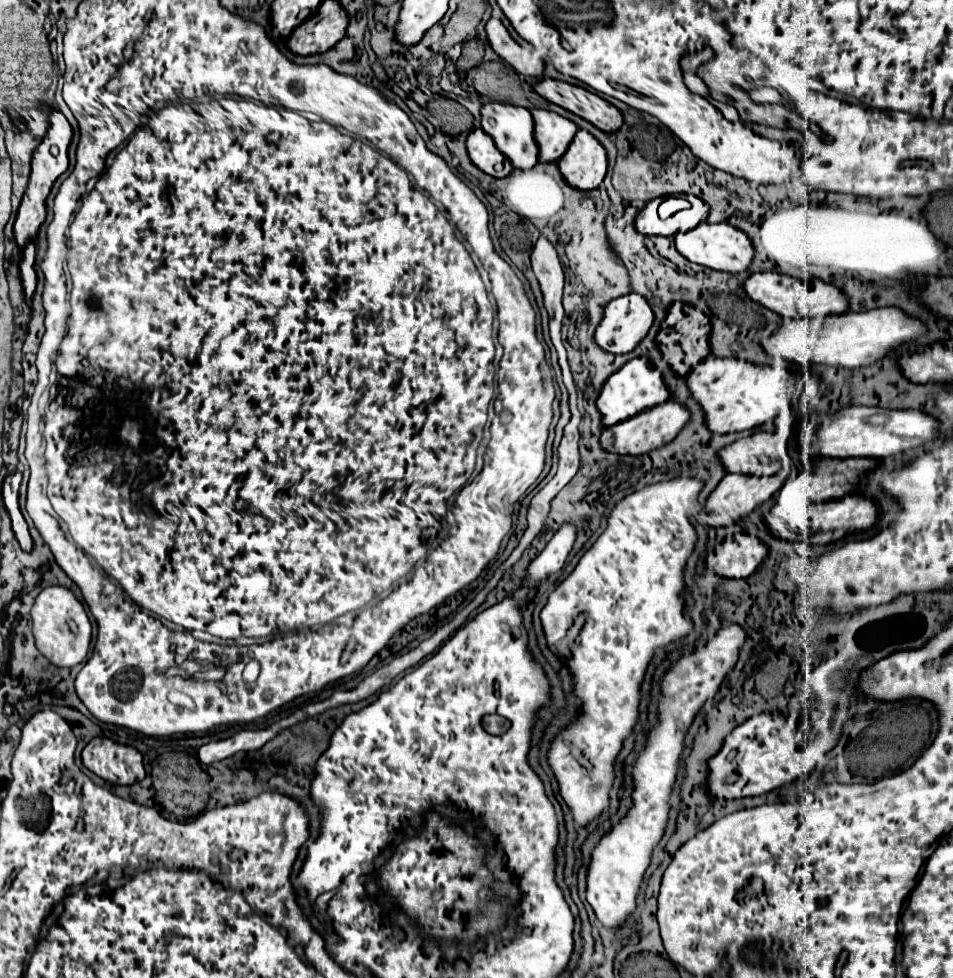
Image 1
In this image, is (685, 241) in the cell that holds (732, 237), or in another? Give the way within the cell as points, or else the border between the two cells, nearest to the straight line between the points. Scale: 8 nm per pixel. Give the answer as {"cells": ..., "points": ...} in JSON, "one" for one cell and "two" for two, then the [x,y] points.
{"cells":"one","points":[[691,238]]}

